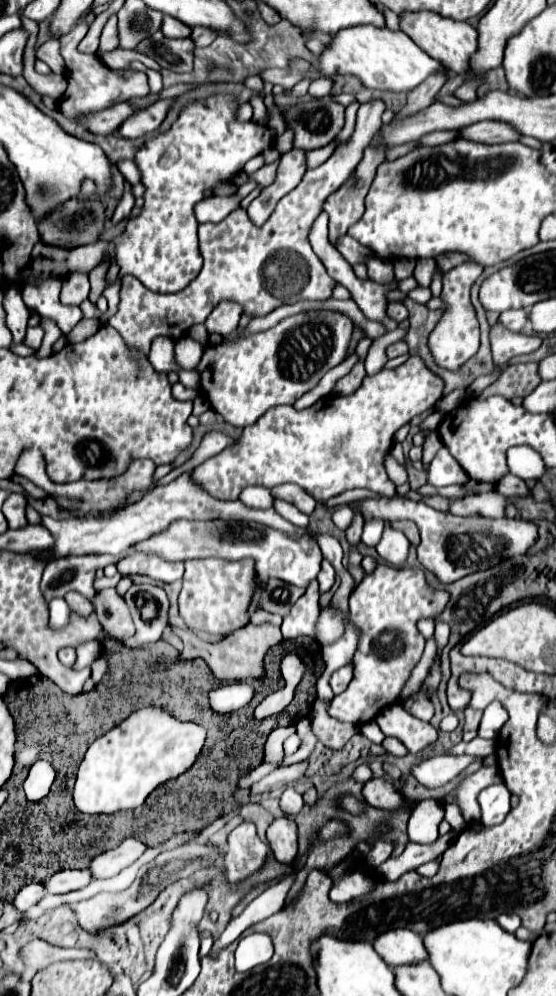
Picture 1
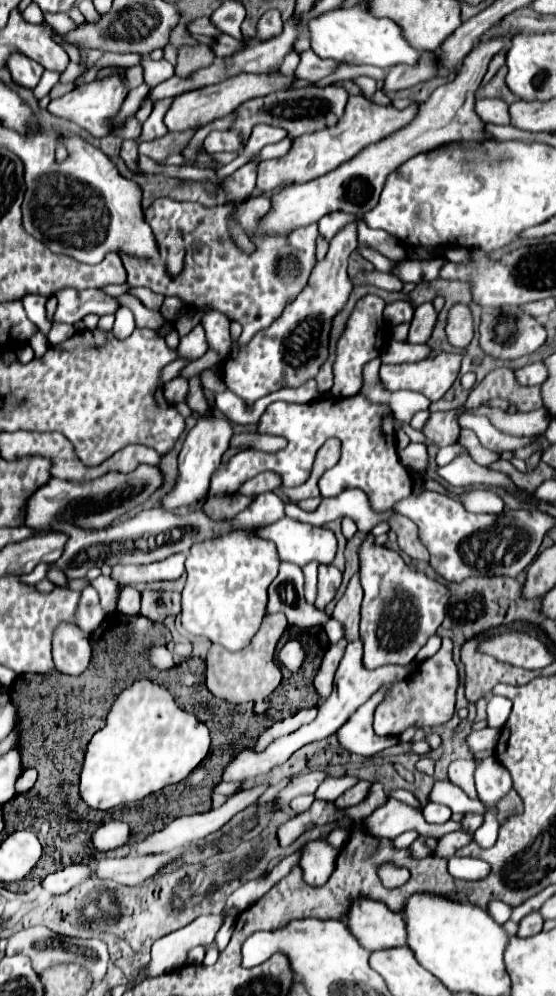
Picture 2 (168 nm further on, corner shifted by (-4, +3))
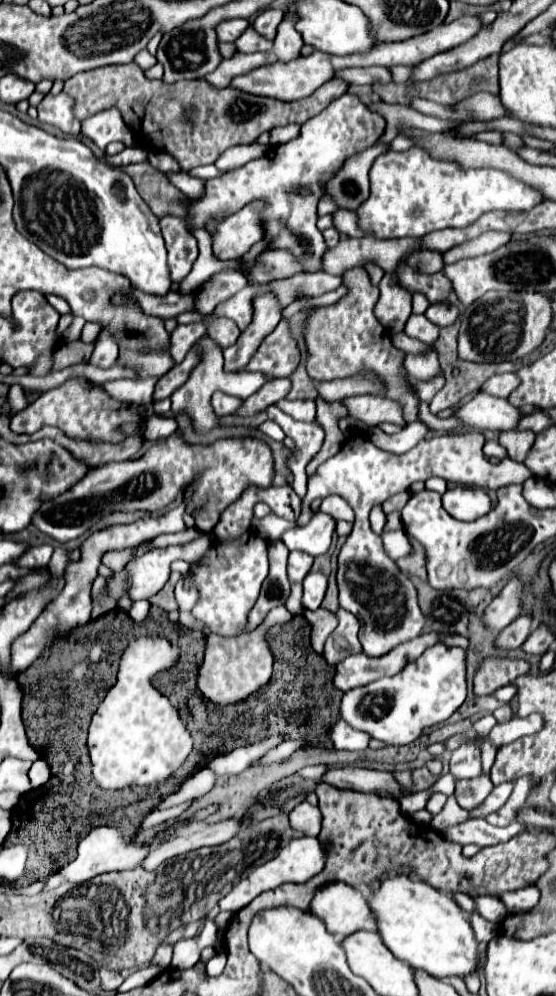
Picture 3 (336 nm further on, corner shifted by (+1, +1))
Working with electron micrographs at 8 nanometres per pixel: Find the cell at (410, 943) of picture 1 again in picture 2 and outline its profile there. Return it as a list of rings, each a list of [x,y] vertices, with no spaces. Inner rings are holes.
[[[368,897],[354,899],[344,915],[344,923],[356,941],[368,951],[406,945],[404,917],[396,911],[390,911],[380,901]]]

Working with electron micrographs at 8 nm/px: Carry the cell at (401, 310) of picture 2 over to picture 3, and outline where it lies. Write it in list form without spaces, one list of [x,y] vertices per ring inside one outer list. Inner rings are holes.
[[[385,275],[383,281],[379,283],[379,289],[381,289],[381,297],[379,303],[375,305],[375,315],[379,323],[391,333],[403,331],[411,315],[411,293],[401,289],[395,283],[393,275]]]

